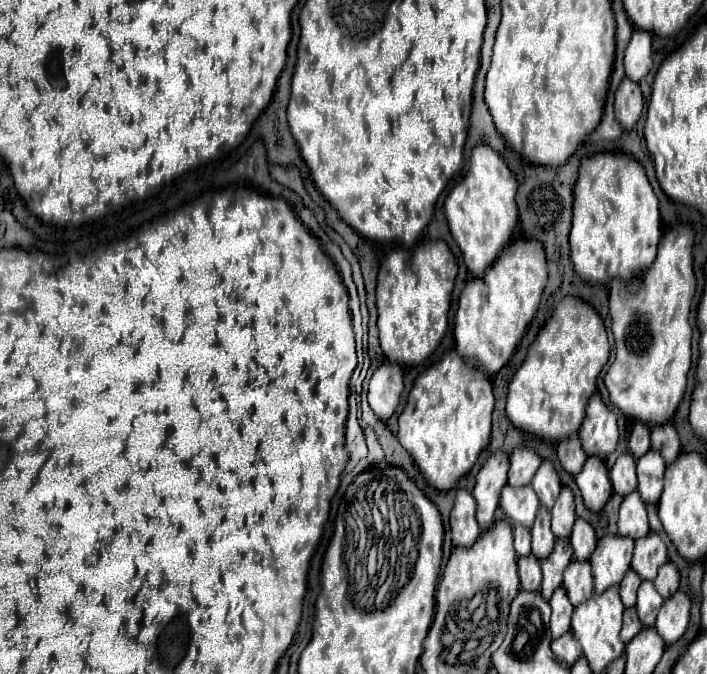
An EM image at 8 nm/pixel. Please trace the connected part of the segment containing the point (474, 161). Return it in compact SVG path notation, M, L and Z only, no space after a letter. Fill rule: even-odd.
M479 140L471 152L465 178L449 192L445 200L445 216L451 234L463 252L465 266L477 278L485 274L491 262L495 262L501 248L513 236L517 224L515 192L517 192L515 174L485 140Z

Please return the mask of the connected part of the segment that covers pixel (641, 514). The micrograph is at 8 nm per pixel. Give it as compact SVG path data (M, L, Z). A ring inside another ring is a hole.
M635 492L627 494L621 502L619 508L619 534L629 536L629 538L643 538L649 532L649 522L647 522L647 512L645 512L645 502L641 496Z

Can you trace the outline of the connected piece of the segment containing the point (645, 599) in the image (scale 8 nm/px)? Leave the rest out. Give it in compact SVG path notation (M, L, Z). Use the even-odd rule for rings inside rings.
M643 582L639 586L639 594L637 594L637 614L639 614L639 620L645 624L645 626L653 626L655 618L657 618L657 612L663 604L663 598L657 594L657 590L653 588L653 582Z

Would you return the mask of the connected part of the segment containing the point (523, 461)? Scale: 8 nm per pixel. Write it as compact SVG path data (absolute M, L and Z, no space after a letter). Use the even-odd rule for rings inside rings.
M517 446L509 456L509 484L511 486L525 486L535 476L541 458L527 446Z

